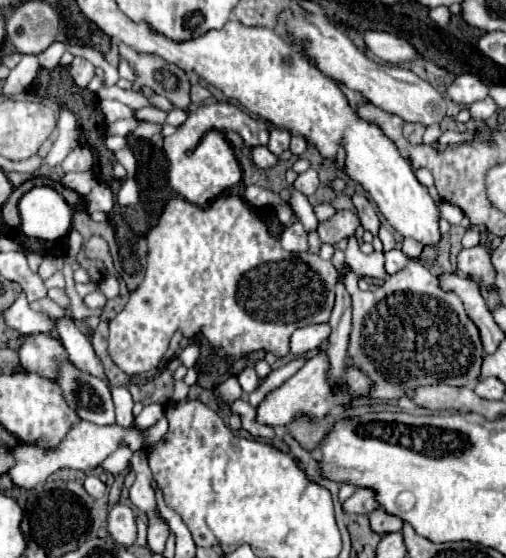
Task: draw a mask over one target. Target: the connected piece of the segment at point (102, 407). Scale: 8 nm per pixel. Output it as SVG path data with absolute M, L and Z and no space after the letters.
M36 332L28 334L24 344L20 346L20 362L28 372L34 372L42 378L54 380L62 388L62 396L68 402L68 406L84 420L90 420L94 424L116 424L116 414L114 414L114 402L110 388L106 386L104 380L76 368L76 364L70 360L62 340L52 334L52 332Z

